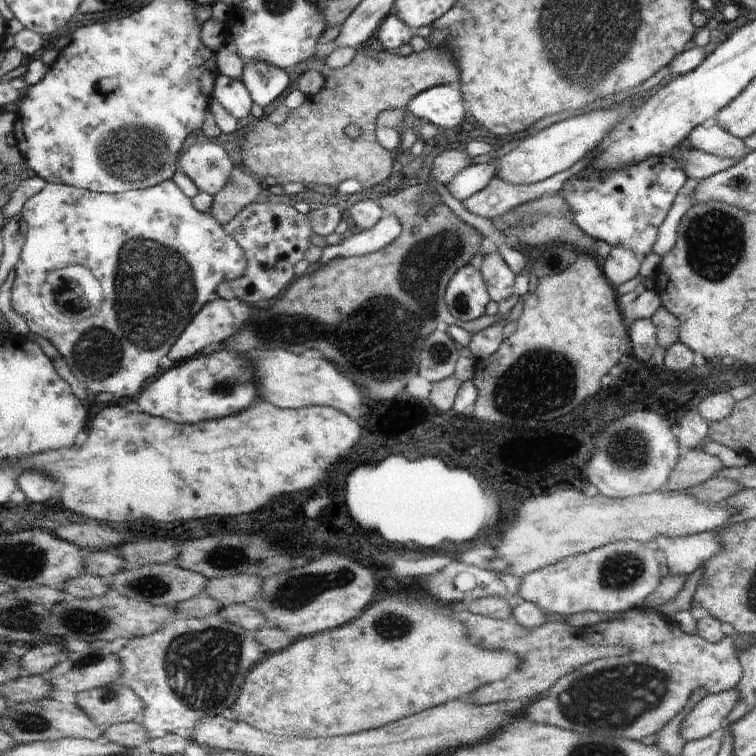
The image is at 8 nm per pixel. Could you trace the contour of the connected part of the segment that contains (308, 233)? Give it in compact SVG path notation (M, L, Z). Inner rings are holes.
M280 202L247 204L230 222L223 225L245 252L245 273L216 287L218 297L238 299L256 307L276 300L297 277L294 265L305 258L307 248L312 245L310 237L315 234L307 215L300 214L294 207Z

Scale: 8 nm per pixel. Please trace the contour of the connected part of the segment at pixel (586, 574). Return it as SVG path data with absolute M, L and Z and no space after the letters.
M618 541L602 548L594 549L590 554L572 556L558 566L546 566L544 570L535 570L527 574L524 581L520 581L517 593L522 600L542 606L544 612L570 616L579 612L600 612L600 614L625 613L630 609L643 606L644 599L658 586L661 581L660 565L663 562L658 551L646 547L638 541Z

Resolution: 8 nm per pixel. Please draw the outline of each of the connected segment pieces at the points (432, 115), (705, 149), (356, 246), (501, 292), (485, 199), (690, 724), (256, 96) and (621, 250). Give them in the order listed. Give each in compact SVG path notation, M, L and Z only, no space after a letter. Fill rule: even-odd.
M458 84L438 85L423 91L406 106L414 116L442 128L456 128L464 120L464 100Z
M715 120L704 121L702 125L695 126L694 132L688 136L688 142L692 144L692 150L700 150L703 153L720 158L742 158L746 155L746 145L741 138L734 136L730 131L721 127Z
M382 211L380 220L370 229L348 233L339 245L323 248L319 265L324 266L330 259L339 257L359 257L387 247L401 233L401 224L393 212Z
M492 247L492 251L483 255L480 270L488 286L489 296L494 302L499 304L516 293L516 275L494 247Z
M600 150L590 152L586 154L583 158L578 160L574 166L570 166L568 170L562 171L561 173L555 174L546 180L540 181L539 183L532 183L529 185L517 185L514 183L509 183L508 181L502 180L500 177L492 177L492 180L488 183L486 188L481 191L476 192L472 196L469 196L466 200L462 201L464 208L476 216L482 216L482 218L488 218L490 220L501 217L505 212L515 209L521 204L536 200L544 195L555 195L560 194L562 190L562 185L570 176L580 172L584 167L588 166L601 154Z
M737 690L707 694L683 719L679 728L680 736L684 740L695 741L717 734L739 698Z
M251 60L243 65L241 78L252 100L262 108L274 102L290 84L288 73L283 68L261 60Z
M616 245L604 259L604 270L608 278L618 287L638 276L640 264L641 260L636 252L628 250L628 247Z

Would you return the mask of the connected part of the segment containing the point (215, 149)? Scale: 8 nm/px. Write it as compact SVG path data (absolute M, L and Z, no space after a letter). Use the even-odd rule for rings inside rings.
M211 141L190 144L179 163L181 172L194 182L199 192L212 196L228 186L233 170L230 156Z

